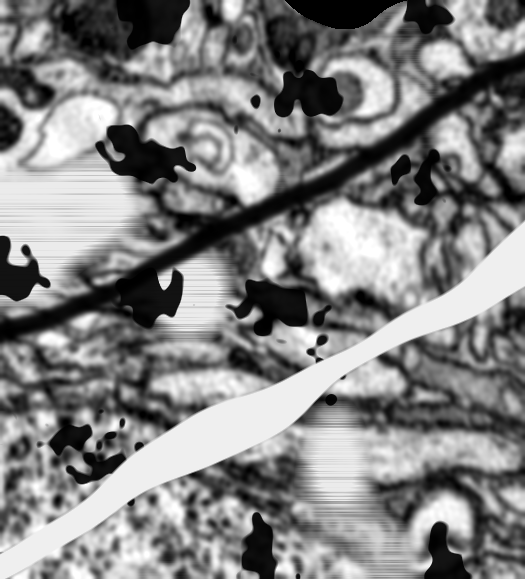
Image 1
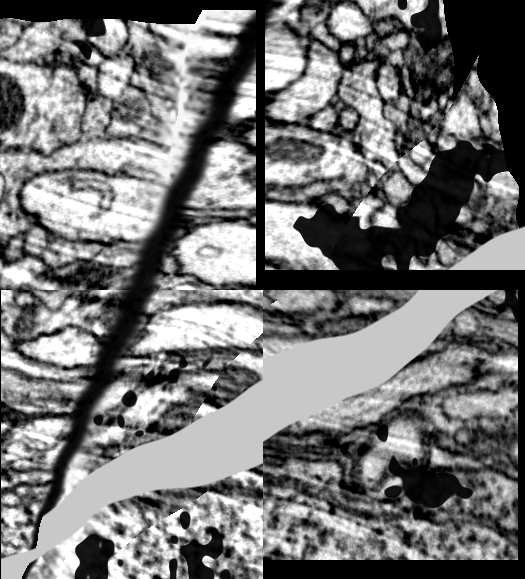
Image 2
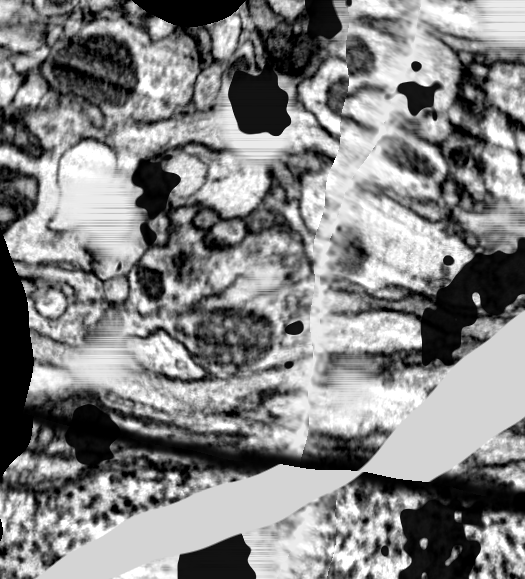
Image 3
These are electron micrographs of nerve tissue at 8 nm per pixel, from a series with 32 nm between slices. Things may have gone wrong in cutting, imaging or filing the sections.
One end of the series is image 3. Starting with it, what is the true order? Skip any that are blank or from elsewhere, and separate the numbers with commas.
3, 1, 2

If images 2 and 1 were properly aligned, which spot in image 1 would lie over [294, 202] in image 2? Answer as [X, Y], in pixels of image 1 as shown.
[372, 205]

